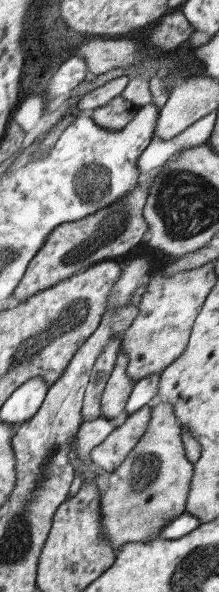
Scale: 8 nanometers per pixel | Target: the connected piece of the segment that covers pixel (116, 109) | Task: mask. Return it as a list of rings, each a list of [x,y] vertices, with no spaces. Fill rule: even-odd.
[[[118,96],[104,107],[92,110],[92,119],[101,129],[117,132],[122,131],[139,110],[139,106]]]

